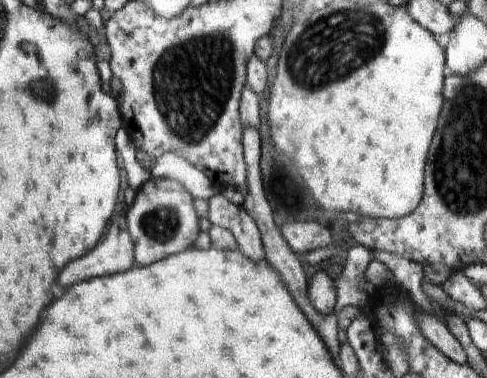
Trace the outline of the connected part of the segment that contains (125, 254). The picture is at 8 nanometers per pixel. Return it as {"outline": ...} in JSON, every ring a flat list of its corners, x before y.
{"outline":[[116,217,102,242,80,260,70,262,60,272,58,284,62,288,68,288,82,280,126,272,136,264,133,248,134,243,127,229,126,217]]}

